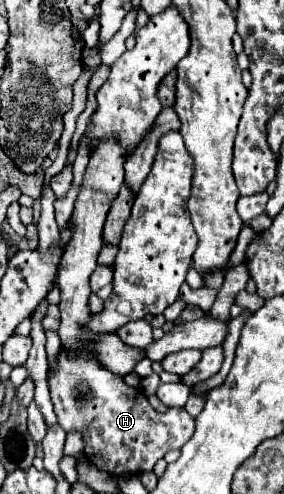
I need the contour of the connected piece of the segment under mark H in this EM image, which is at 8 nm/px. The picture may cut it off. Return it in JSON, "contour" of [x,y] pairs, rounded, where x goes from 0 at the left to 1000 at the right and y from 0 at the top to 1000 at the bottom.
{"contour":[[[313,704],[278,709],[215,709],[194,725],[194,749],[165,757],[180,810],[194,822],[201,854],[229,874],[278,874],[299,895],[299,923],[306,931],[363,955],[398,964],[447,964],[539,951],[546,935],[574,927],[595,911],[637,907],[687,870],[680,846],[651,834],[648,826],[606,826],[606,832],[560,836],[518,814],[518,802],[489,785],[461,785],[433,773],[426,761],[377,749]]]}

